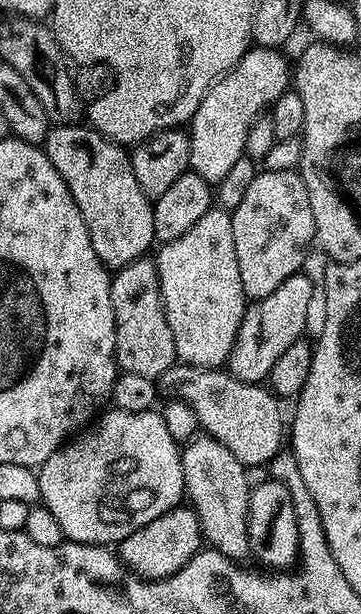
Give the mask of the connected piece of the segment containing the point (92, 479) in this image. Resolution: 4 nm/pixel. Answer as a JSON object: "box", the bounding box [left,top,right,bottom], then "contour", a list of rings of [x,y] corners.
{"box":[36,408,186,547],"contour":[[[115,408],[109,412],[103,412],[81,435],[67,440],[36,469],[41,504],[56,515],[56,523],[60,523],[66,540],[79,541],[82,545],[110,547],[122,542],[132,531],[140,531],[144,523],[152,523],[152,519],[160,519],[168,510],[179,508],[178,500],[183,500],[186,491],[180,445],[172,439],[168,427],[164,427],[161,412],[133,413]]]}

